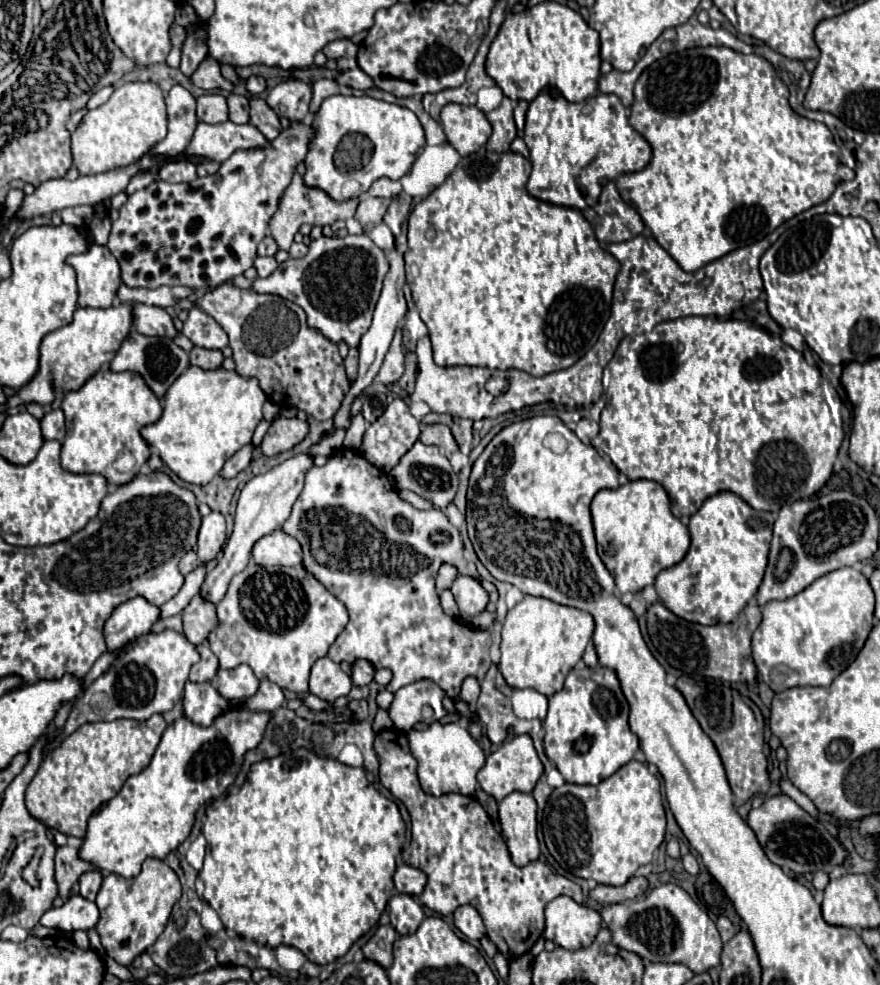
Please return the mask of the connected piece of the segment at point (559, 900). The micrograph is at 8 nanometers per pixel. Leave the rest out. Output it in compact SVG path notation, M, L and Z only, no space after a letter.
M557 896L551 900L545 908L545 918L543 938L553 940L565 950L587 948L601 928L601 914L577 904L569 896Z

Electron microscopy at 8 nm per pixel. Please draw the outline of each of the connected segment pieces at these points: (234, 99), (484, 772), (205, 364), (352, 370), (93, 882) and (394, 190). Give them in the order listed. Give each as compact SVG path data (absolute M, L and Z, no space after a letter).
M229 94L227 104L229 104L229 120L231 122L235 122L235 124L249 122L249 102L245 96Z
M523 734L523 736L515 736L515 738L505 740L499 750L495 750L493 754L487 756L485 766L477 774L477 782L489 796L493 796L497 802L501 802L507 794L511 794L515 790L527 792L527 794L533 792L541 774L543 774L543 764L535 752L533 740L527 734Z
M193 346L193 350L189 352L189 360L191 360L193 366L205 368L205 370L213 370L213 368L221 366L223 354L221 354L221 350L207 350L207 348Z
M349 348L349 354L345 358L345 368L347 368L347 378L351 382L357 378L357 356L359 356L359 350L357 348Z
M87 872L87 874L83 874L81 878L79 878L79 886L81 886L81 896L83 898L87 898L87 900L95 900L95 896L97 896L97 892L99 892L99 888L101 888L101 876L99 876L99 872Z
M389 178L375 180L367 190L369 196L379 196L379 198L395 198L399 192L401 192L401 182L395 182Z

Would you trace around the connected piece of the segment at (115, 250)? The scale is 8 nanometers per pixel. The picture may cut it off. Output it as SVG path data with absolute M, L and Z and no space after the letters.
M291 122L283 132L265 144L265 148L237 150L227 158L221 168L205 178L195 178L187 184L169 184L157 180L155 184L137 190L121 206L119 218L111 226L107 248L121 266L121 280L131 288L159 288L159 286L189 286L205 288L219 286L253 266L257 244L265 238L269 220L273 218L285 188L297 166L305 160L313 128L303 122Z

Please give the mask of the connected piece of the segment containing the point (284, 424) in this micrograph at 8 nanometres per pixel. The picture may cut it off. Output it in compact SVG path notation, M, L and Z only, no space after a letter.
M281 416L269 426L261 442L261 452L265 456L277 456L281 452L287 452L293 446L297 446L307 436L307 432L309 432L309 424L305 420Z

